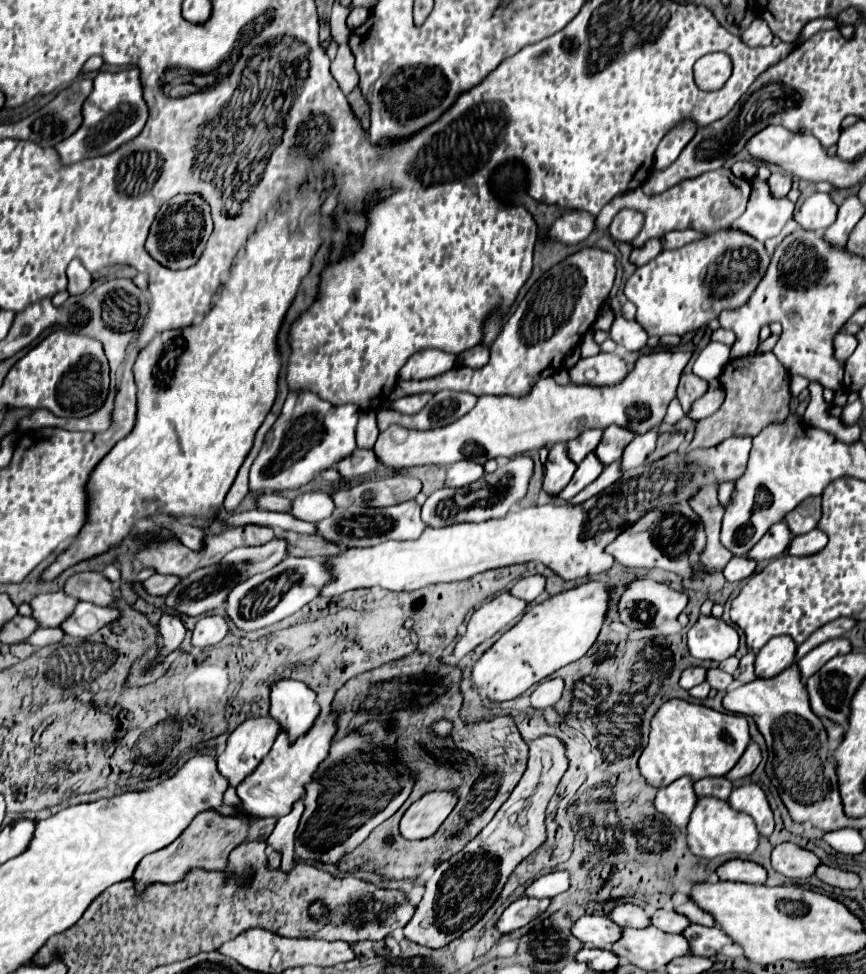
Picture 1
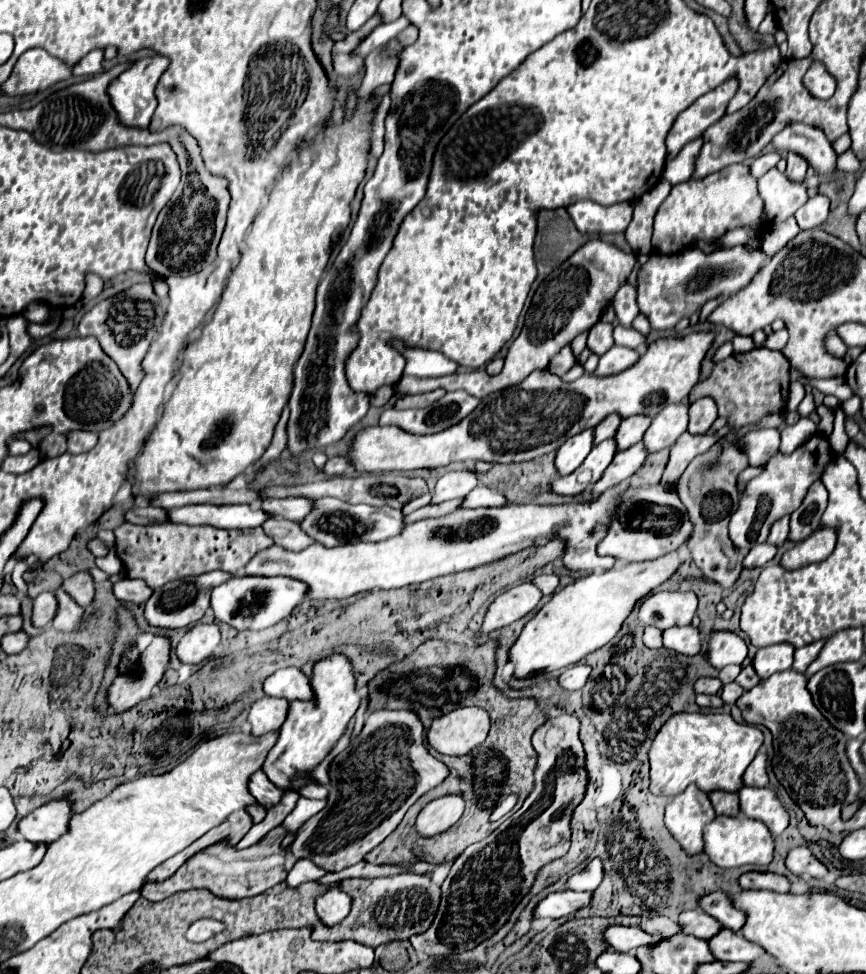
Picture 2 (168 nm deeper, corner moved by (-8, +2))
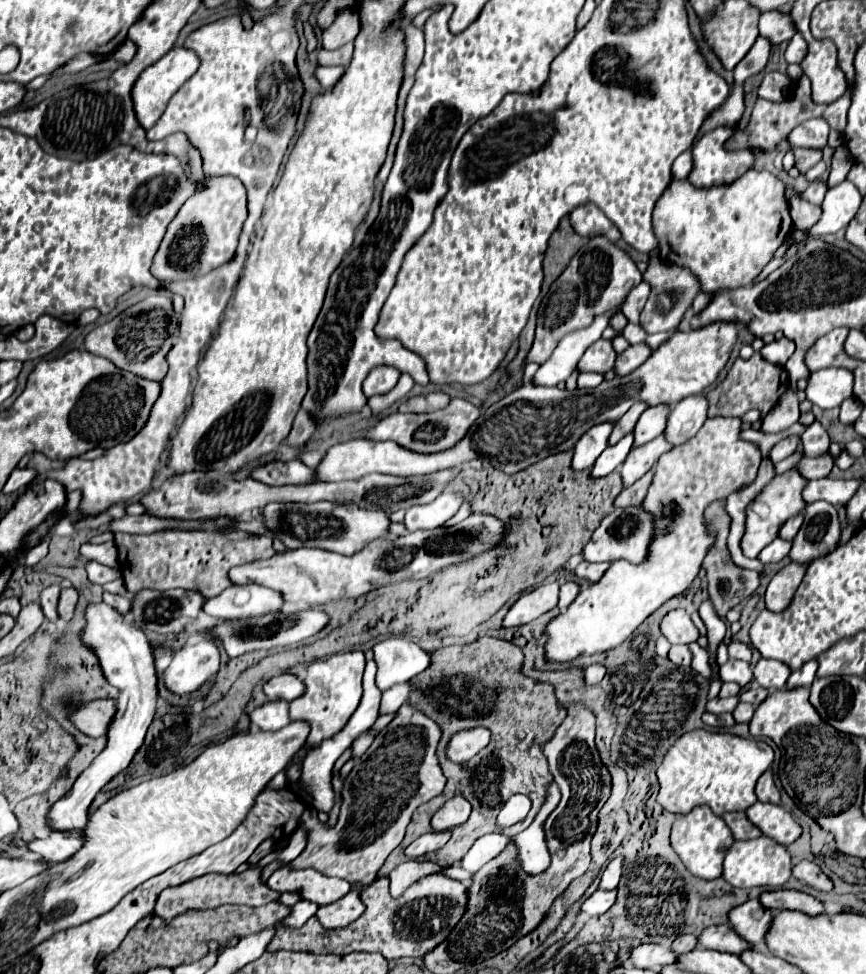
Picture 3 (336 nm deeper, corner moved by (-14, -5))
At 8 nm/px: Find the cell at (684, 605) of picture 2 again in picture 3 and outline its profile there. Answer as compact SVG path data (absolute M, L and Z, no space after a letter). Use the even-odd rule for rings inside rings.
M676 609L676 611L670 611L664 619L662 619L662 633L664 637L670 641L670 643L694 643L700 633L696 629L696 625L692 623L690 615L684 611L684 609Z

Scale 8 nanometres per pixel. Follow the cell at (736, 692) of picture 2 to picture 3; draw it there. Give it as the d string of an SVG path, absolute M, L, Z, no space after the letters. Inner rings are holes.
M740 703L734 711L736 723L750 723L752 715L754 715L754 707L750 707L750 703Z

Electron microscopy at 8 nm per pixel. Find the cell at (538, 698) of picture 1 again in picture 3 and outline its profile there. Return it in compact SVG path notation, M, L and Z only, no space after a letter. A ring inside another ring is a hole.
M594 663L594 665L590 665L590 667L584 669L584 679L586 679L588 685L600 683L604 679L604 675L606 675L606 667L600 665L600 663Z

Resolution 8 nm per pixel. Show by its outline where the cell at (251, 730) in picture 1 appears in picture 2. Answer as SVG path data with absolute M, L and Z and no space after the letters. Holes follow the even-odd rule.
M264 696L256 700L250 708L248 722L252 724L252 736L262 736L266 732L276 732L286 720L288 700Z

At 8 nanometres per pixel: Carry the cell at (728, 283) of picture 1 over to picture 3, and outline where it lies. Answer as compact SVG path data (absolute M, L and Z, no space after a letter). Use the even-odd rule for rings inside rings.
M656 253L650 257L648 269L644 273L644 281L650 283L652 293L640 313L640 327L646 331L646 335L676 329L680 325L686 309L692 305L692 299L700 293L700 283L694 279L694 275L690 275L690 271L686 271L684 267L678 267L674 263L662 261Z

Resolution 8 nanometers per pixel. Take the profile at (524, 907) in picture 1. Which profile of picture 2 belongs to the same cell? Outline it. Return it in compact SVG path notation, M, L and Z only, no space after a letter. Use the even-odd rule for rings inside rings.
M562 890L562 892L552 892L544 900L538 902L534 908L532 916L534 918L560 918L576 912L582 906L588 906L590 902L590 892L572 892L572 890Z

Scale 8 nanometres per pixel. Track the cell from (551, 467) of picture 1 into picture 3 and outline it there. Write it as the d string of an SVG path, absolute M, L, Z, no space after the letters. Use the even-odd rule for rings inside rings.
M600 423L600 425L588 429L578 439L578 443L574 447L574 459L572 459L572 467L576 471L582 471L582 469L594 465L594 461L598 459L598 455L608 445L608 437L612 433L612 427L614 427L614 423Z

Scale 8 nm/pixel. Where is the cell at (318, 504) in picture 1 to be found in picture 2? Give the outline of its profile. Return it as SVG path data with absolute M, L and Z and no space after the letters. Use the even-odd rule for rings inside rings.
M288 496L288 498L266 500L262 504L262 508L272 516L284 516L284 518L290 518L294 522L300 522L308 516L310 508L314 508L312 502L314 500L310 500L306 496Z

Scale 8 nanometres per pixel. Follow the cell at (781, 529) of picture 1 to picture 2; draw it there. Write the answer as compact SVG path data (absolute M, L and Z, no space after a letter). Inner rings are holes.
M784 516L784 518L780 518L774 526L772 526L772 530L770 530L770 536L768 536L768 544L772 544L772 546L776 546L776 548L780 548L780 546L784 546L784 542L788 540L788 534L790 534L790 528L788 528L788 516Z

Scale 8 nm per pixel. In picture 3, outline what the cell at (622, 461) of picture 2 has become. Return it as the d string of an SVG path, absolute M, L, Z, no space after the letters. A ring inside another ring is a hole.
M664 435L652 439L646 445L632 447L632 451L628 453L628 457L622 465L624 485L632 485L634 481L638 481L646 471L652 469L652 465L658 461L658 457L670 449L672 449L672 445L666 441Z

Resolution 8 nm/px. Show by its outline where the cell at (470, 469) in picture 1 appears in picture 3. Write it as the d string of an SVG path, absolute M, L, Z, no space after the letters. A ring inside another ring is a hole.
M442 493L432 503L414 505L404 515L404 525L408 531L418 529L436 529L444 521L448 521L462 505L462 495L458 493Z

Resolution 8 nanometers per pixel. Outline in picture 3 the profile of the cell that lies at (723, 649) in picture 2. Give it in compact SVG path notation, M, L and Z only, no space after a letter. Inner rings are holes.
M728 659L726 665L720 667L720 679L722 681L732 681L740 685L740 691L746 691L746 687L752 681L752 669L746 661L736 661L736 659Z

